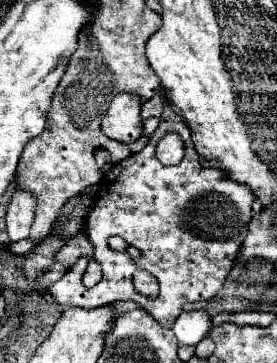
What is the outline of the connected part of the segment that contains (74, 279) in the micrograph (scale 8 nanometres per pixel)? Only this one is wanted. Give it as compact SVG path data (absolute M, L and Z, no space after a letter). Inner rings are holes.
M160 121L148 145L140 153L116 163L100 181L94 211L88 215L88 237L94 243L94 259L102 267L100 283L92 289L84 287L82 277L88 259L80 257L60 281L48 287L48 291L64 307L96 309L116 299L130 299L146 309L162 327L172 327L186 303L206 301L224 285L238 249L246 239L254 201L252 189L232 181L224 169L200 165L190 129L184 121ZM166 133L178 133L186 145L184 159L174 167L166 167L156 159L156 143ZM112 235L126 237L128 245L142 251L142 257L132 261L126 253L112 251L108 247ZM138 269L158 279L160 295L156 299L150 301L134 289L132 275Z

